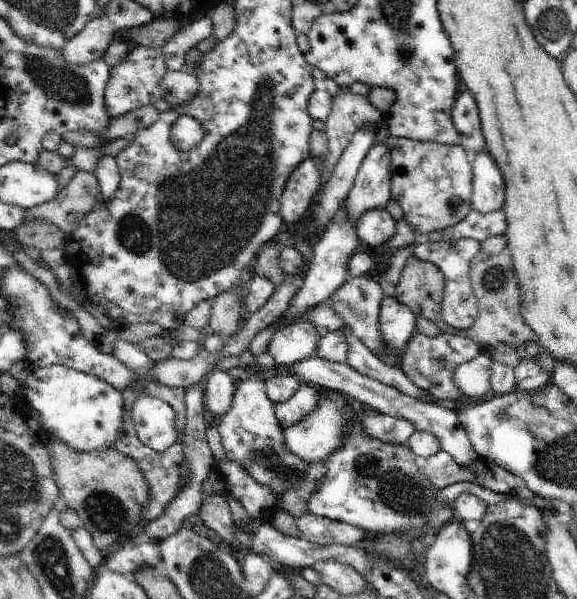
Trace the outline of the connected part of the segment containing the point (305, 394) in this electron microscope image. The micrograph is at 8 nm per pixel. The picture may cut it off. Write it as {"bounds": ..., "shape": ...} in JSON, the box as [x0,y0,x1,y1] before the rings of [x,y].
{"bounds":[273,382,320,430],"shape":[[[302,382],[298,391],[289,397],[285,402],[273,404],[275,416],[285,430],[290,424],[300,421],[305,415],[308,415],[319,400],[320,391],[310,383]]]}

